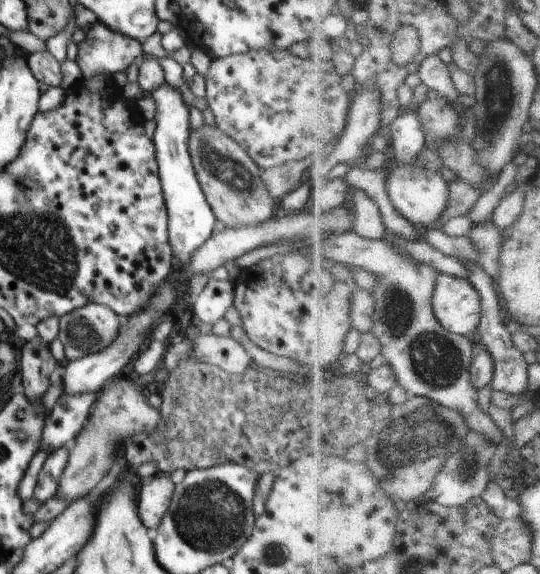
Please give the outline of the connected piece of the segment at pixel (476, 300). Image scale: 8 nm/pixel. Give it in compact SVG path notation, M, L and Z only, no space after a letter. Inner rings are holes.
M443 273L434 296L436 318L456 335L472 336L483 320L483 296L467 278Z

